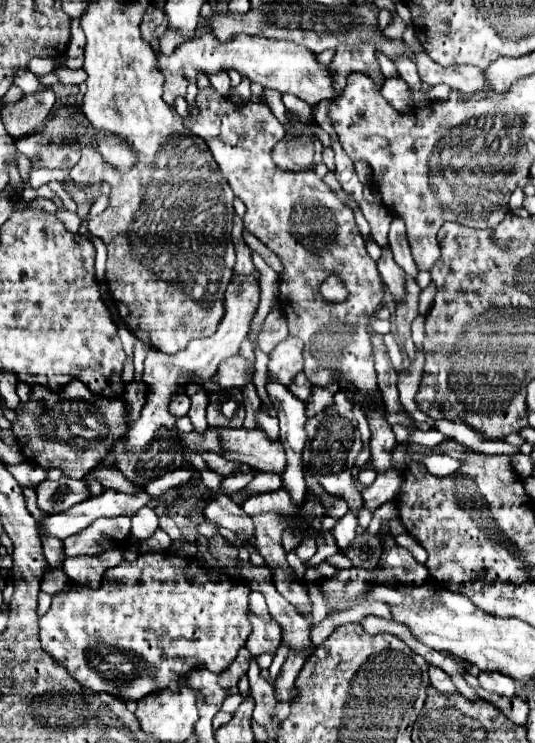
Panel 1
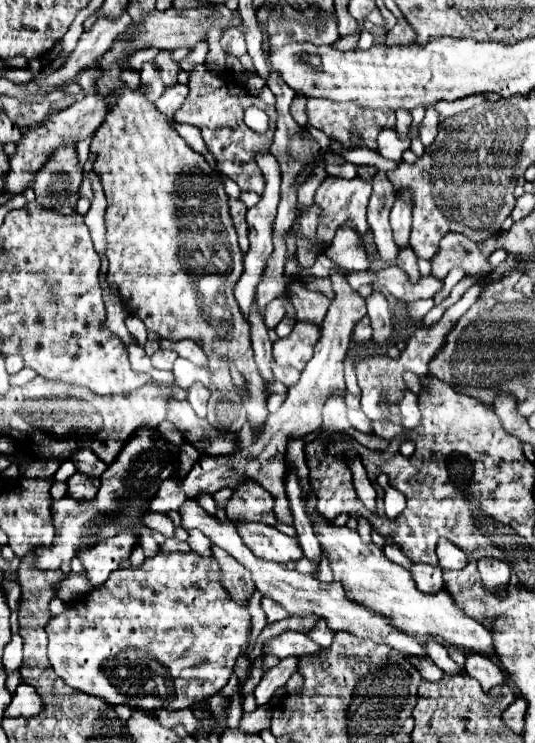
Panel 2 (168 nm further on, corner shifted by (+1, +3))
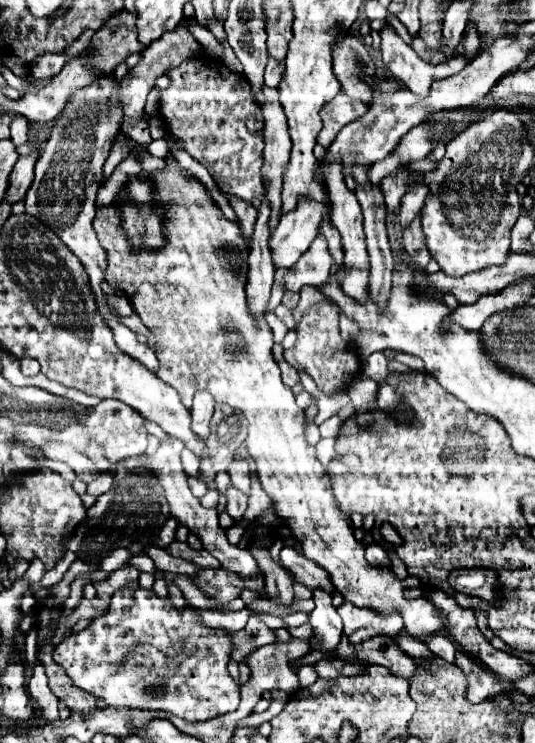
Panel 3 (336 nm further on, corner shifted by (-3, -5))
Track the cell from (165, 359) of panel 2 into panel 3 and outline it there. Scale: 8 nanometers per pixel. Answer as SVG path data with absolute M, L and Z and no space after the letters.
M167 154L165 168L151 172L149 182L153 184L151 198L153 204L149 206L155 216L161 218L161 232L163 232L163 246L161 248L133 248L129 244L129 236L123 228L123 206L111 206L103 218L95 218L95 232L101 242L101 246L107 250L107 276L105 280L115 286L117 290L123 290L123 294L129 298L131 306L137 310L143 324L159 338L159 372L157 376L173 386L183 406L189 408L193 394L197 390L207 390L215 398L215 402L229 404L243 412L243 416L249 420L249 436L245 440L249 454L253 456L257 464L257 474L263 490L273 500L275 512L285 520L291 534L299 540L301 550L307 558L315 560L321 568L325 568L331 576L331 582L335 590L353 606L367 608L377 612L379 616L389 616L393 612L401 614L405 622L405 634L413 638L425 638L431 634L439 634L447 630L447 616L429 600L423 596L419 598L407 598L405 596L405 582L393 576L393 572L387 566L375 566L365 560L365 548L361 542L353 536L353 524L347 514L343 514L333 498L329 476L323 468L323 464L317 460L315 446L305 440L305 416L303 410L295 404L295 396L291 388L287 388L281 382L279 366L273 360L271 348L273 348L273 334L263 318L257 320L251 316L247 308L247 296L243 292L243 284L247 284L247 262L245 254L231 254L227 256L227 248L237 248L243 244L243 238L237 232L235 222L227 222L221 208L211 196L211 190L197 178L183 176L183 168L177 164L177 160Z

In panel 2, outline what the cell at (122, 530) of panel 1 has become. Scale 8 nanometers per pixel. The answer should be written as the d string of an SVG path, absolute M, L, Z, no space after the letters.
M119 532L113 538L107 538L105 542L79 550L79 560L83 562L87 580L99 588L107 582L109 574L113 570L119 570L121 560L131 556L131 550L137 546L137 536L133 532Z

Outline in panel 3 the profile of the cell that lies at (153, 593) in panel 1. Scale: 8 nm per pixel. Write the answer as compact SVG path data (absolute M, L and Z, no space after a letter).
M123 588L113 594L107 614L55 646L53 660L63 666L77 688L93 694L105 706L165 710L199 722L239 706L239 686L227 672L231 652L231 634L205 626L193 606L177 610L171 596L161 598L153 590Z

